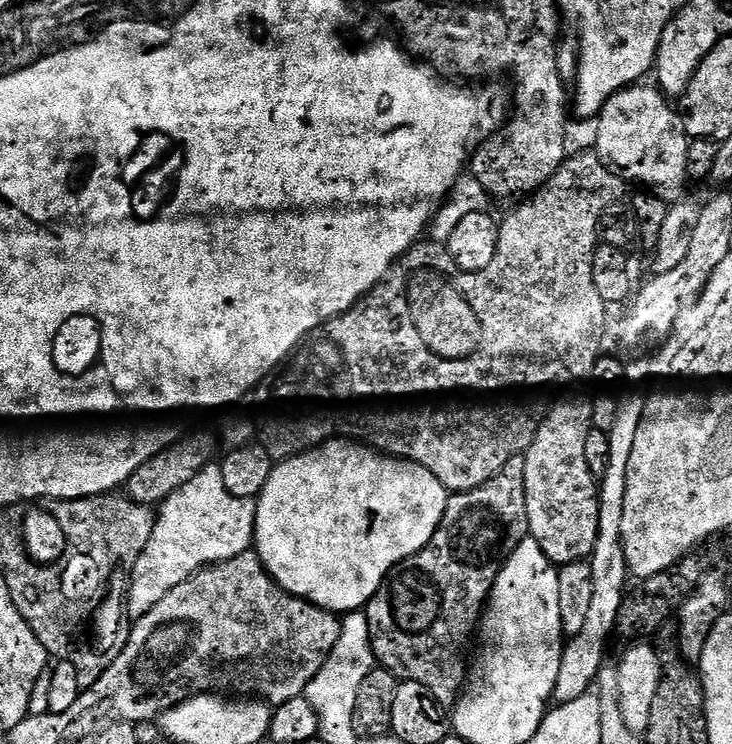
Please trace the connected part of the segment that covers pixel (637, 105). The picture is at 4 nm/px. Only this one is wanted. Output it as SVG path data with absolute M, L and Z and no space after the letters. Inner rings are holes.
M642 84L624 89L612 95L600 108L594 118L594 145L593 151L614 176L620 176L627 183L637 181L639 187L652 191L665 203L679 203L685 197L684 186L688 184L686 172L686 154L688 153L689 139L680 132L676 125L676 116L666 104L666 98L654 86L649 88Z

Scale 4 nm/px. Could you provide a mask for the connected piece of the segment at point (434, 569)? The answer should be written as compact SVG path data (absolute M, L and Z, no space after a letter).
M519 459L512 460L482 486L469 492L449 495L442 522L438 522L427 546L409 560L396 565L366 605L368 637L372 640L375 663L395 674L401 681L418 682L418 686L425 688L441 709L455 708L456 701L460 699L466 683L464 647L477 631L492 583L500 573L500 565L525 539L525 506L524 465Z

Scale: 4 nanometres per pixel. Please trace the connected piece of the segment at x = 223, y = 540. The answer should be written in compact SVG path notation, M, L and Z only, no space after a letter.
M219 467L204 468L178 490L165 497L148 534L140 557L130 568L130 587L126 592L129 613L143 614L159 602L174 586L209 564L237 557L253 547L256 531L256 500L238 499L222 486Z

